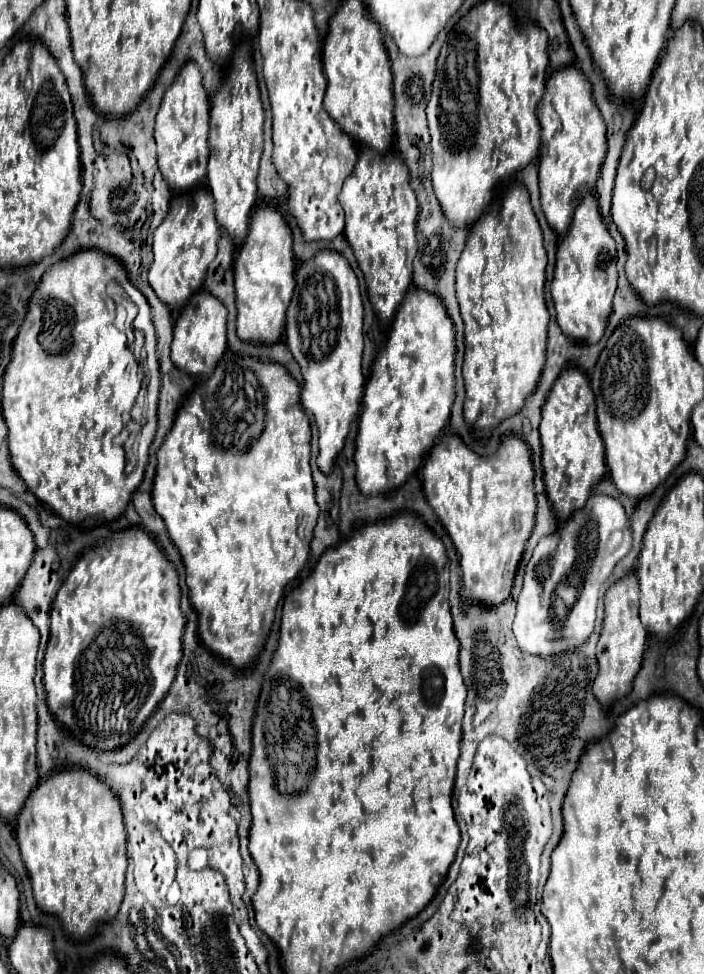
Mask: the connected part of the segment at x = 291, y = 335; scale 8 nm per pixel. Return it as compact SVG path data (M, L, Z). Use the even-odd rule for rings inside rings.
M321 252L311 262L299 264L295 278L297 288L287 312L285 342L301 366L301 404L313 414L319 428L317 466L323 474L331 474L349 428L359 416L365 388L361 372L363 304L359 282L347 260L335 252Z

